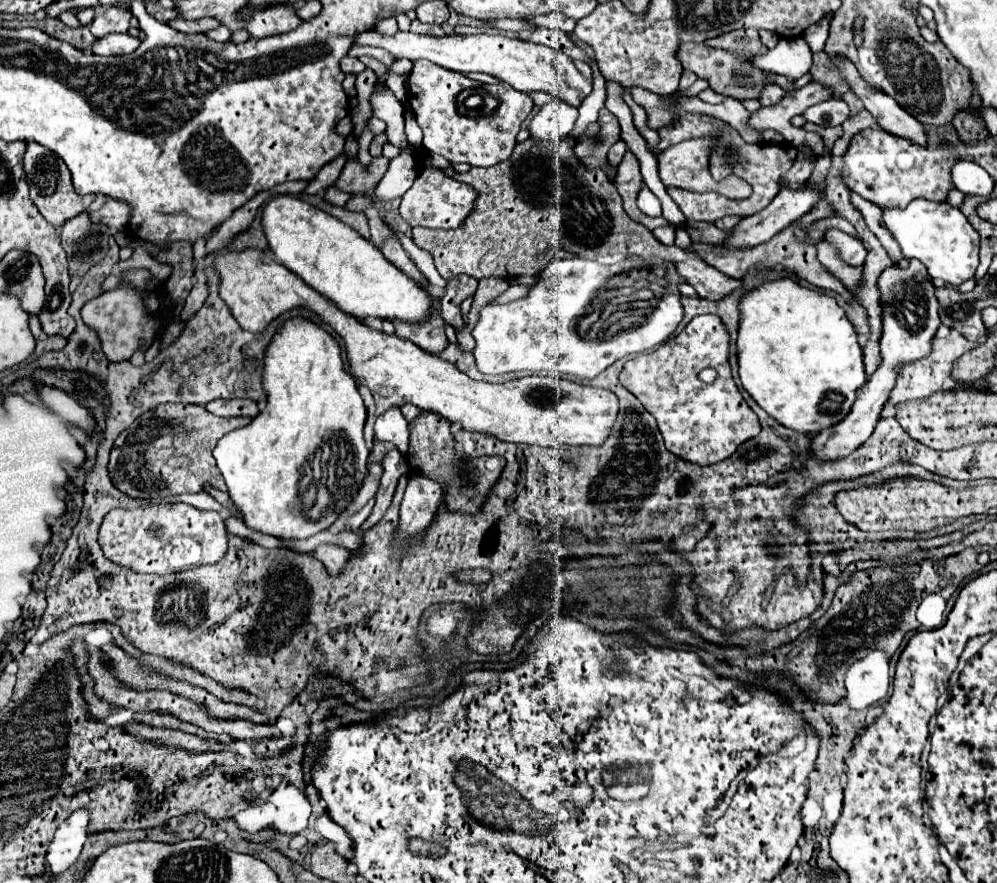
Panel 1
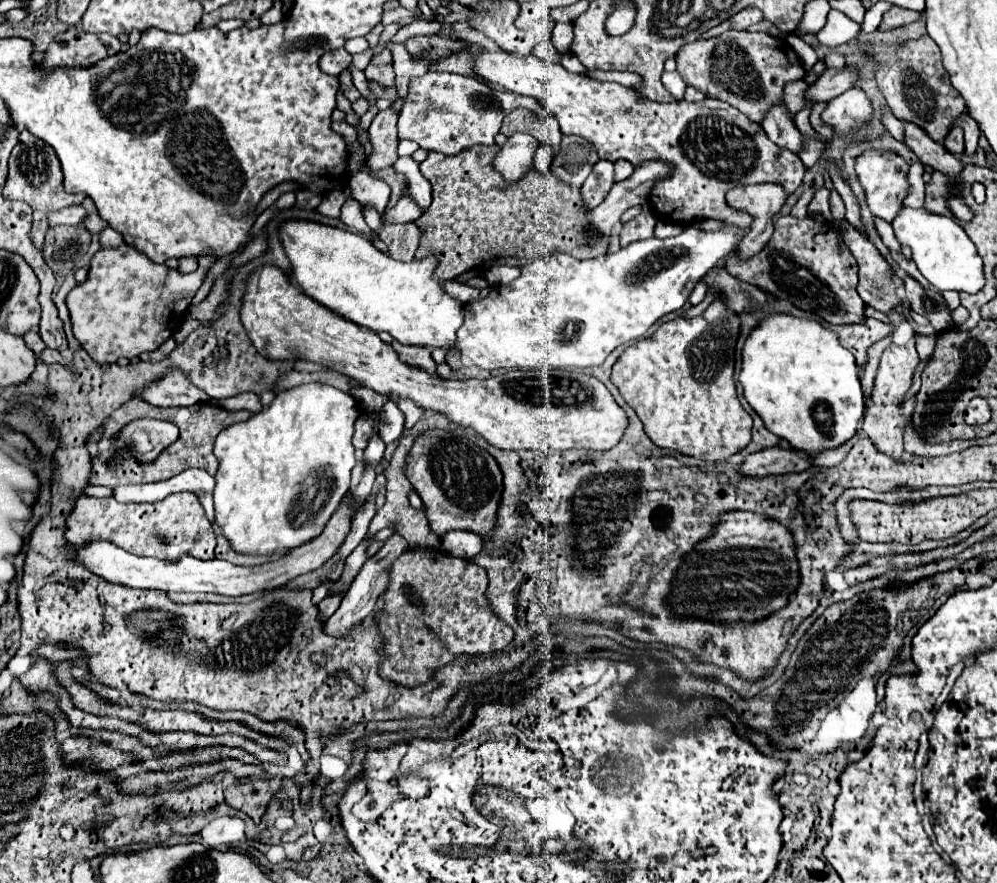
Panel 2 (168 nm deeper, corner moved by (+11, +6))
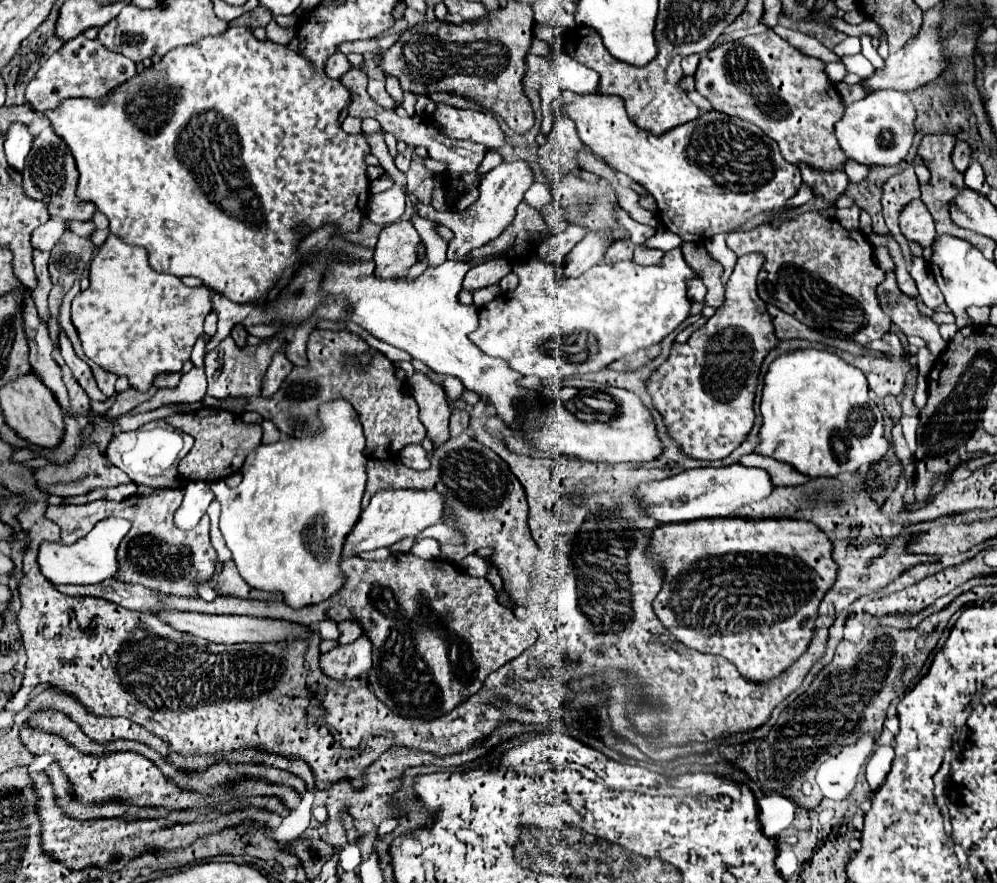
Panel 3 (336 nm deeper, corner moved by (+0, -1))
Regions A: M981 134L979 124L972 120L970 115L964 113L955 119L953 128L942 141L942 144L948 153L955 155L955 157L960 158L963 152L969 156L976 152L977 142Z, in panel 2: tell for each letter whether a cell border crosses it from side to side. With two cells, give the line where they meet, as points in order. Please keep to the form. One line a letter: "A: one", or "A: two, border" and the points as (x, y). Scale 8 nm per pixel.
A: two, border (953, 127), (960, 127), (963, 131), (964, 151)

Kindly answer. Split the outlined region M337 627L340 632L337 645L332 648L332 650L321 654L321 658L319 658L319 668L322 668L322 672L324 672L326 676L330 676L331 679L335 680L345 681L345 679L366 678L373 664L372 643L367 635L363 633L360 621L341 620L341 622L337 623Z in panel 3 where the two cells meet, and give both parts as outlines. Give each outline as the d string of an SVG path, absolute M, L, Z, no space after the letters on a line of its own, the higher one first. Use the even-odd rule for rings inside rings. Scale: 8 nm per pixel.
M341 620L337 623L338 631L340 632L340 637L337 640L337 644L351 644L360 637L363 633L360 621L358 620Z
M364 633L351 644L337 644L319 658L319 668L326 676L343 681L366 678L372 664L372 643Z

